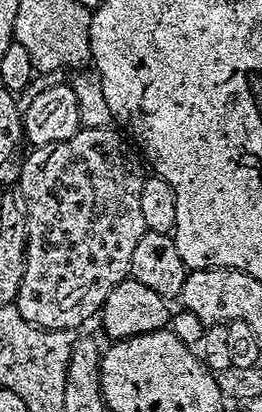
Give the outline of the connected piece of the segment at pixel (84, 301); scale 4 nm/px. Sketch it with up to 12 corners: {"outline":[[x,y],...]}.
{"outline":[[113,126],[33,148],[16,306],[78,329],[130,275],[148,171]]}

